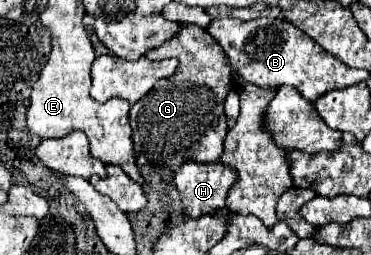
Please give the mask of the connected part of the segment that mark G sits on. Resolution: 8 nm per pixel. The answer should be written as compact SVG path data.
M182 24L182 30L178 36L170 38L170 42L164 42L162 46L150 50L146 54L148 58L170 58L176 56L180 60L176 72L172 78L156 82L156 86L138 102L130 108L130 124L132 124L132 136L134 136L134 146L136 146L136 158L138 166L152 164L154 168L170 168L176 172L186 160L196 160L196 162L216 162L222 156L222 144L224 136L228 132L228 120L224 114L224 100L228 92L232 90L232 74L230 74L230 62L224 54L224 50L214 42L214 38L204 30L194 24Z

